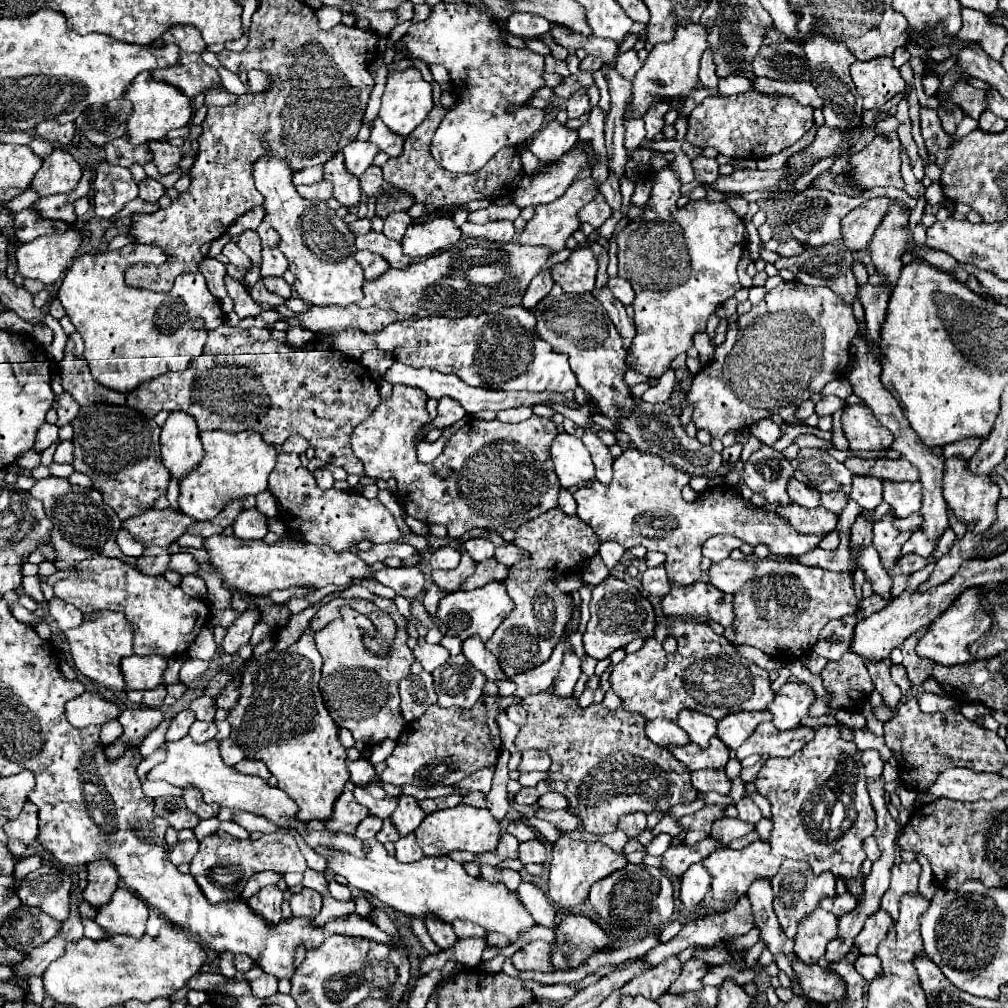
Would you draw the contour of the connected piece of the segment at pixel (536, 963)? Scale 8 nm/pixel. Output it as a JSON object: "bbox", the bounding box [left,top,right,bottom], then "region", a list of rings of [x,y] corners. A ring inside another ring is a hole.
{"bbox":[513,938,555,972],"region":[[[543,938],[529,942],[521,950],[513,954],[513,964],[519,972],[555,972],[549,962],[549,952],[553,946],[553,938]]]}

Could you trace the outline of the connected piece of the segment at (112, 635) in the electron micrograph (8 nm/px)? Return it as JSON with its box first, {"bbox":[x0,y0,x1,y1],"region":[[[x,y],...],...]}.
{"bbox":[63,610,133,690],"region":[[[95,610],[91,614],[83,616],[83,624],[79,628],[69,628],[63,634],[67,638],[75,668],[83,676],[91,678],[93,682],[97,682],[101,686],[109,686],[113,690],[125,690],[119,662],[123,656],[133,654],[133,628],[131,628],[131,624],[127,624],[127,618],[123,616],[123,612]]]}

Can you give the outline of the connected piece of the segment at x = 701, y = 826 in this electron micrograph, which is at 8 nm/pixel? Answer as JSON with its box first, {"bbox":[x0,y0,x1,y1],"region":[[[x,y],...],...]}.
{"bbox":[679,804,725,834],"region":[[[709,804],[709,806],[705,806],[703,810],[699,810],[699,812],[695,812],[695,814],[683,816],[683,818],[679,820],[679,826],[681,826],[681,830],[703,830],[703,832],[709,834],[713,820],[721,818],[721,816],[723,816],[723,810],[725,810],[725,806]]]}

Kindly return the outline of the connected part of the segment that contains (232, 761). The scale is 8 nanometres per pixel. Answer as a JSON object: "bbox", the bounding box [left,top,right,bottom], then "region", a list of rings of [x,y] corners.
{"bbox":[219,738,245,766],"region":[[[231,738],[219,742],[219,752],[221,752],[221,758],[225,760],[227,766],[235,766],[237,762],[241,762],[241,760],[245,758],[243,750],[241,750],[241,748],[231,740]]]}

